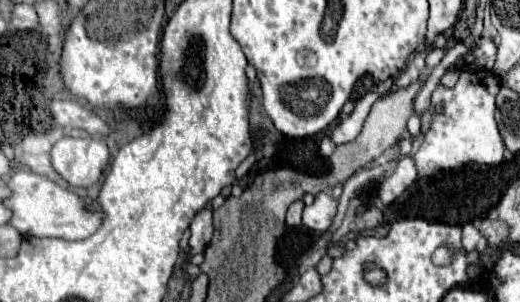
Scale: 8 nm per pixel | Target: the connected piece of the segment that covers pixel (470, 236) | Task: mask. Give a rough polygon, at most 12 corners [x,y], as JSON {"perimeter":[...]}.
{"perimeter":[[473,223],[462,227],[462,245],[473,251],[483,237]]}

